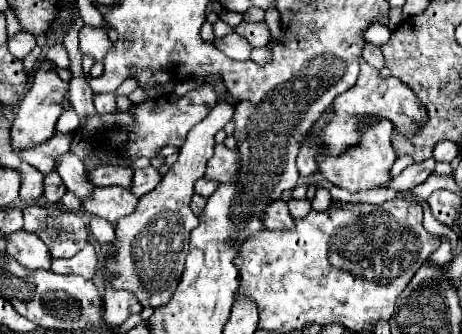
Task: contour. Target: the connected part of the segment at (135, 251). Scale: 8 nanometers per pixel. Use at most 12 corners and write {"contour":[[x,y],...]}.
{"contour":[[218,100],[160,184],[116,228],[104,272],[142,306],[164,306],[180,282],[194,184],[214,134],[234,116]]}

